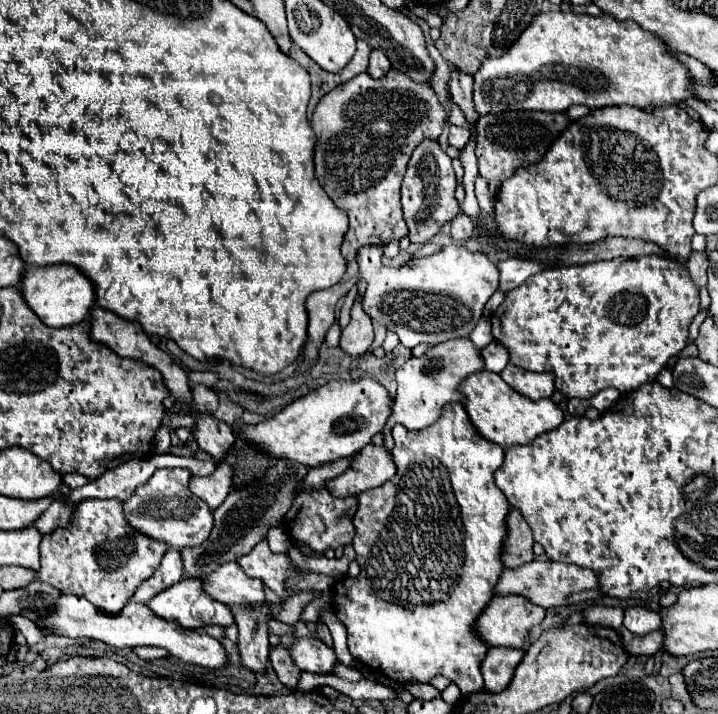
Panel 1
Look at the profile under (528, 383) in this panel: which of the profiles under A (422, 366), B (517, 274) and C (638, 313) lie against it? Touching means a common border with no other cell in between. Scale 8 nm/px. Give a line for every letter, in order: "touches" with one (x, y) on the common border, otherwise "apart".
A: apart
B: apart
C: touches (536, 372)

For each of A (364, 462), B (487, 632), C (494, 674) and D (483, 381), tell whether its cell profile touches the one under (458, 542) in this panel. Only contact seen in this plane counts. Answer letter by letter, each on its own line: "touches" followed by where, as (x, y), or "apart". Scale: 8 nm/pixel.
A: touches (386, 480)
B: touches (475, 624)
C: touches (481, 671)
D: touches (477, 430)

